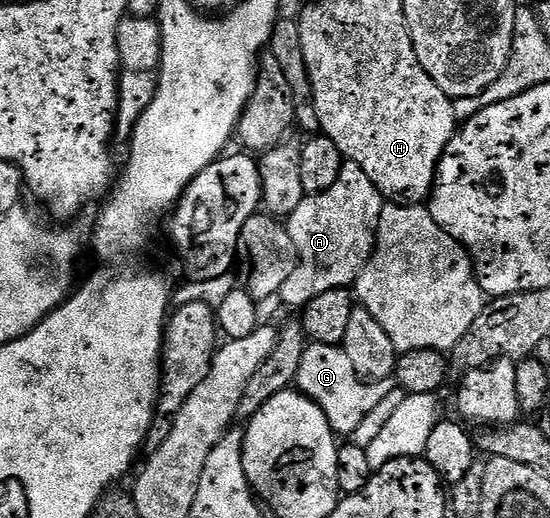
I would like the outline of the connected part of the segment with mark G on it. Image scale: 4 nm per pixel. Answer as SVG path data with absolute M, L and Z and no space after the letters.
M308 343L305 358L301 358L301 370L297 381L298 391L321 406L329 426L340 437L350 437L361 426L365 416L397 386L394 379L365 381L353 368L353 361L342 347L333 344Z

